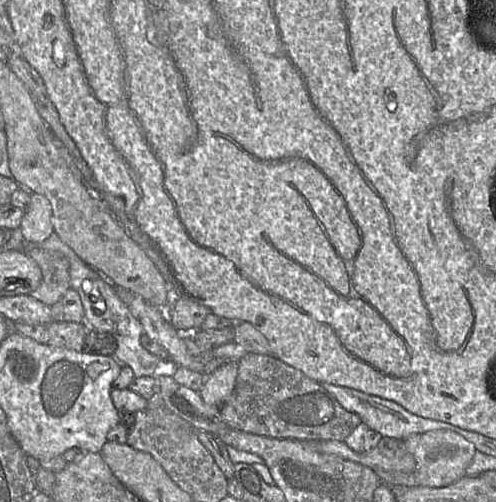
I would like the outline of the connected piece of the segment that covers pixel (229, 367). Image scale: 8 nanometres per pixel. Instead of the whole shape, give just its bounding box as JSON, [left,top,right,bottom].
[199,361,238,407]

